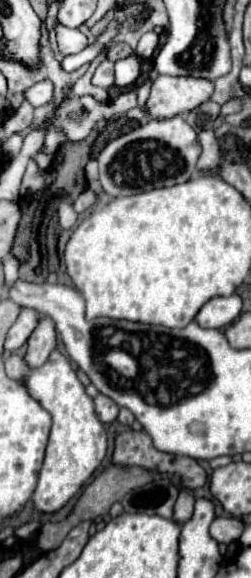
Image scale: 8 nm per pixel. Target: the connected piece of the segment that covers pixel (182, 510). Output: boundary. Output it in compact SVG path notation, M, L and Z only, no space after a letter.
M188 490L180 492L180 498L174 506L174 520L184 524L192 516L192 510L194 510L194 502L190 502L190 492Z

